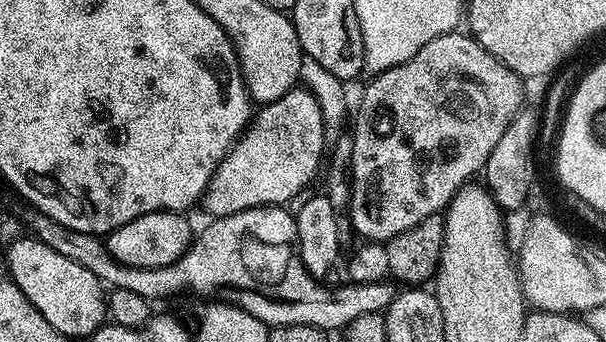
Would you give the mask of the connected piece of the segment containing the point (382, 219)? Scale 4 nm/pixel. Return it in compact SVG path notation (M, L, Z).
M451 32L436 36L436 40L428 40L416 56L409 58L404 64L396 64L392 68L383 70L369 79L366 91L358 102L358 111L354 114L354 130L352 130L352 160L351 160L351 204L349 216L354 225L354 233L359 239L367 243L387 243L400 232L408 232L420 220L433 214L442 214L454 198L454 193L471 181L474 173L481 171L486 165L488 156L492 156L492 148L496 148L500 136L508 128L508 124L520 113L522 106L523 79L509 70L496 56L492 56L480 43L466 32Z

